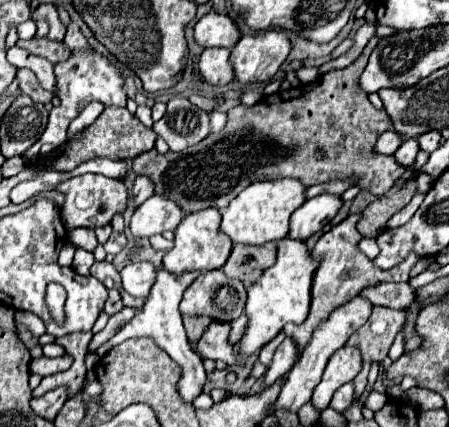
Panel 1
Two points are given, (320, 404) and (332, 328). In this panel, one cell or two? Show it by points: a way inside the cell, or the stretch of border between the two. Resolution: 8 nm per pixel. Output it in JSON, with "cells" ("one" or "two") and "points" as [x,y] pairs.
{"cells":"two","points":[[311,402],[312,394],[322,379],[324,370],[328,365],[328,360],[330,360],[336,350],[340,350],[342,346],[346,345]]}

